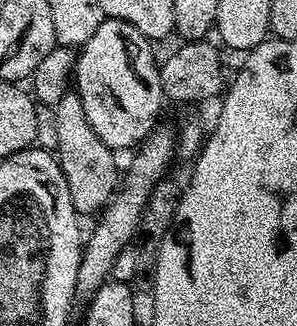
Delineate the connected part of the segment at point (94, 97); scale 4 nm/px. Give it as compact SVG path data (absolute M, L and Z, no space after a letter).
M107 17L97 31L78 50L75 58L74 88L77 90L81 103L85 103L85 115L97 131L97 135L112 151L127 149L130 145L138 146L147 140L156 128L155 120L159 117L159 108L165 105L159 65L152 42L147 40L133 23L125 23L121 19Z

